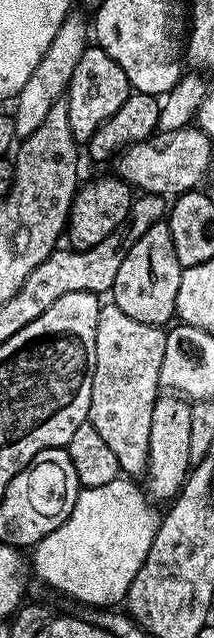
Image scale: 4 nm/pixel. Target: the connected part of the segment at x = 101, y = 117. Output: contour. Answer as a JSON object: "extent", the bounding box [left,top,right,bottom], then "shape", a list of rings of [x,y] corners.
{"extent":[65,45,132,144],"shape":[[[88,45],[85,56],[81,56],[73,71],[73,80],[69,80],[65,95],[69,128],[76,142],[86,144],[93,132],[97,132],[97,128],[101,128],[101,124],[105,124],[105,120],[109,120],[109,116],[113,116],[113,112],[117,112],[117,108],[125,104],[132,92],[121,64],[117,64],[117,60],[113,60],[113,56],[109,56],[109,52],[102,50],[99,45]]]}

